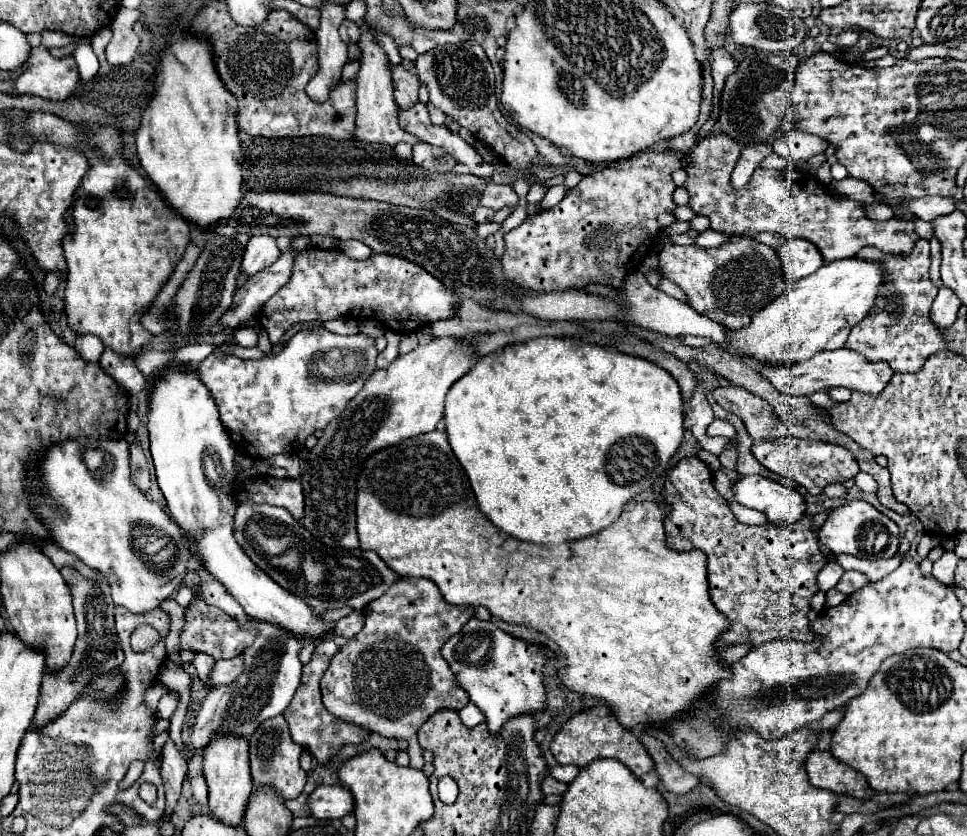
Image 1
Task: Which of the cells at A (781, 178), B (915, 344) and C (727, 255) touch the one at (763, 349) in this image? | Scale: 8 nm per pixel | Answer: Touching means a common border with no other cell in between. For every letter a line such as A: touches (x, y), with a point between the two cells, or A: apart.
A: touches (841, 258)
B: touches (871, 310)
C: touches (759, 310)

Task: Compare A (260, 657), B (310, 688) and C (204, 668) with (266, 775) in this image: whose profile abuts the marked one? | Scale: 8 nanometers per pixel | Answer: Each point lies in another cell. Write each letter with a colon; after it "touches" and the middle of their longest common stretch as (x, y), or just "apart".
A: touches (264, 721)
B: touches (290, 733)
C: apart

